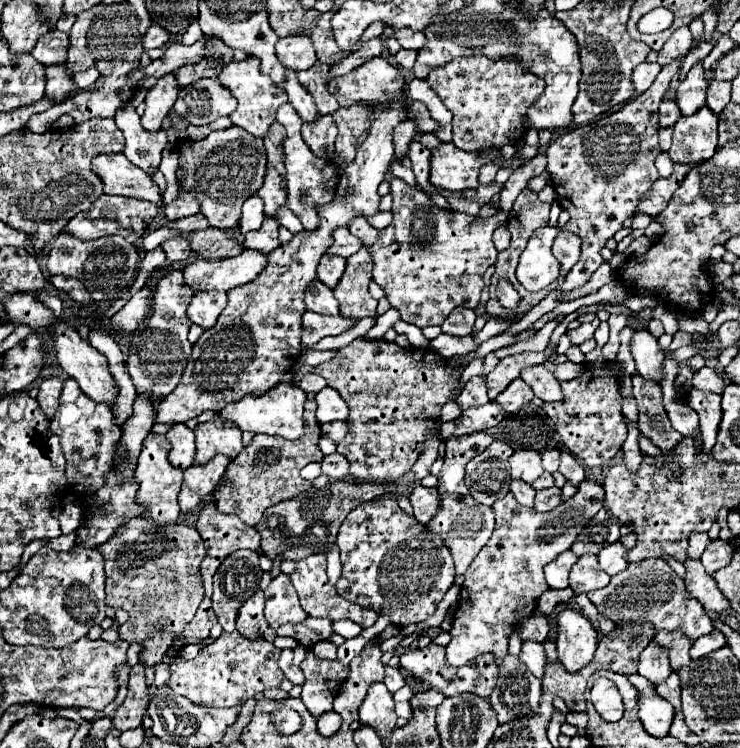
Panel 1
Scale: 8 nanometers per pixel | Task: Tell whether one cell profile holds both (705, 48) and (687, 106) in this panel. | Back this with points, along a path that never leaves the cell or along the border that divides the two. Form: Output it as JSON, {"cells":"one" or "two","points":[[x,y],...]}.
{"cells":"two","points":[[681,80],[687,77],[687,73],[689,73],[693,65],[702,62]]}

